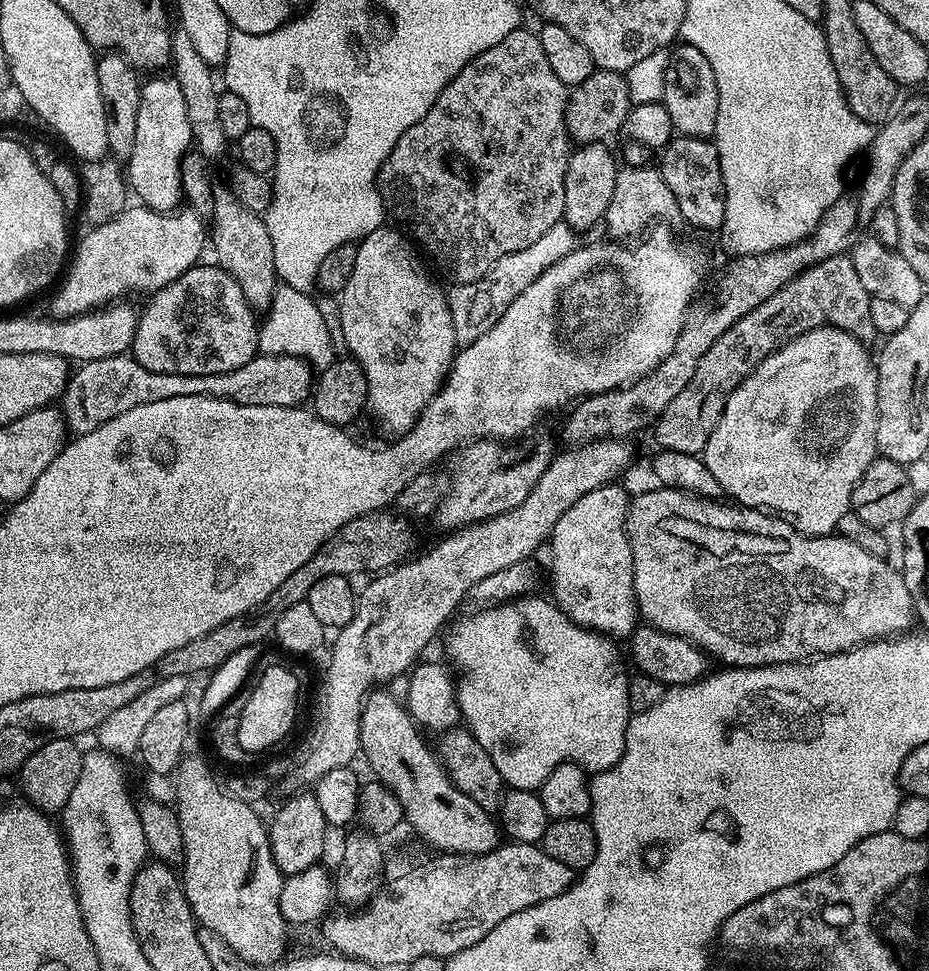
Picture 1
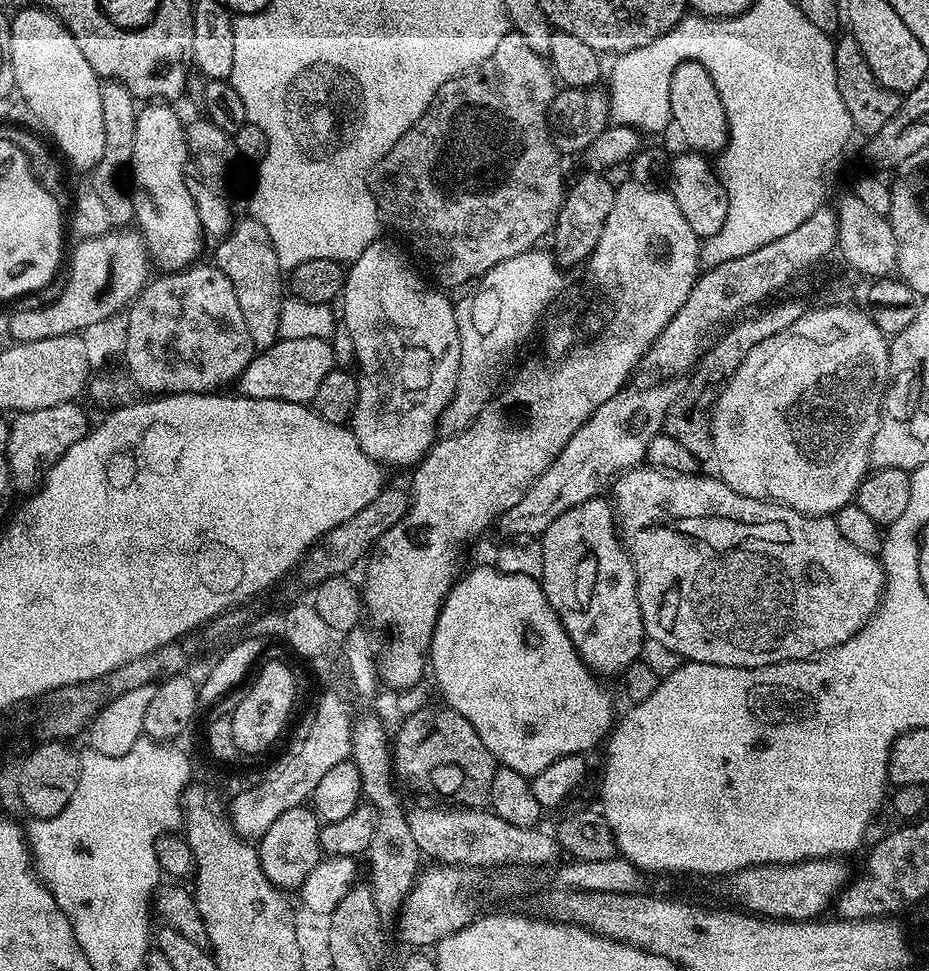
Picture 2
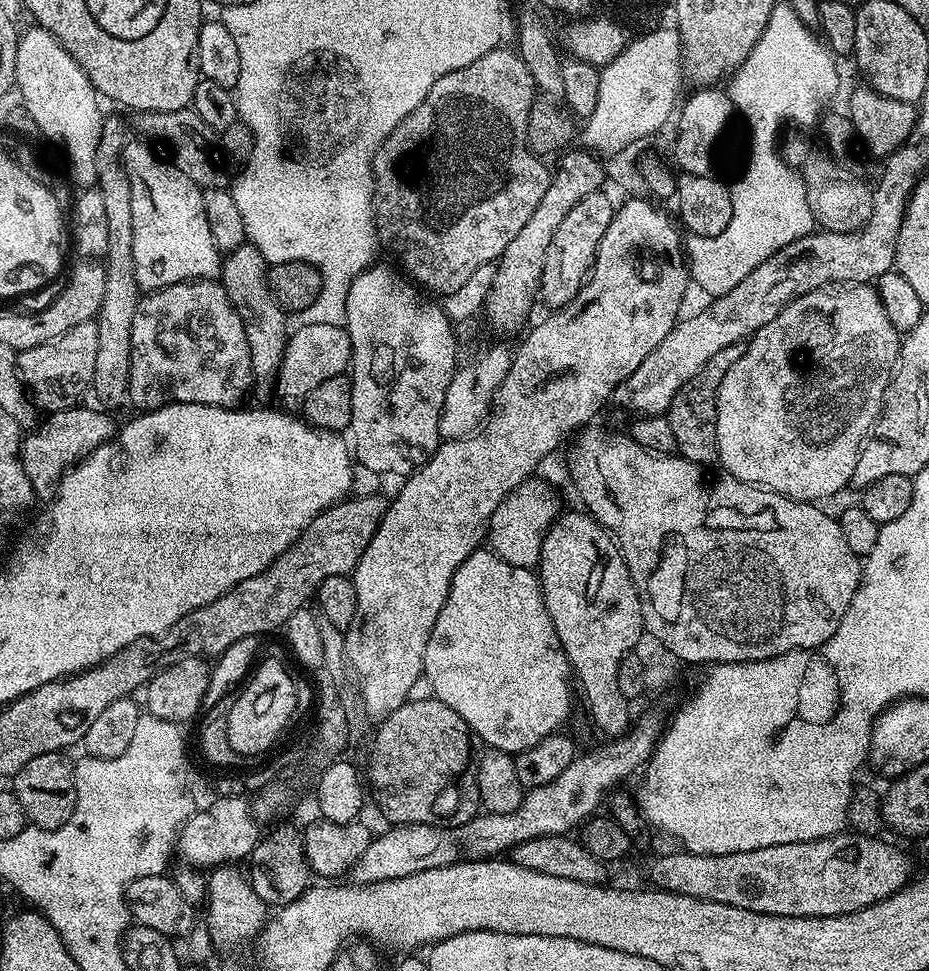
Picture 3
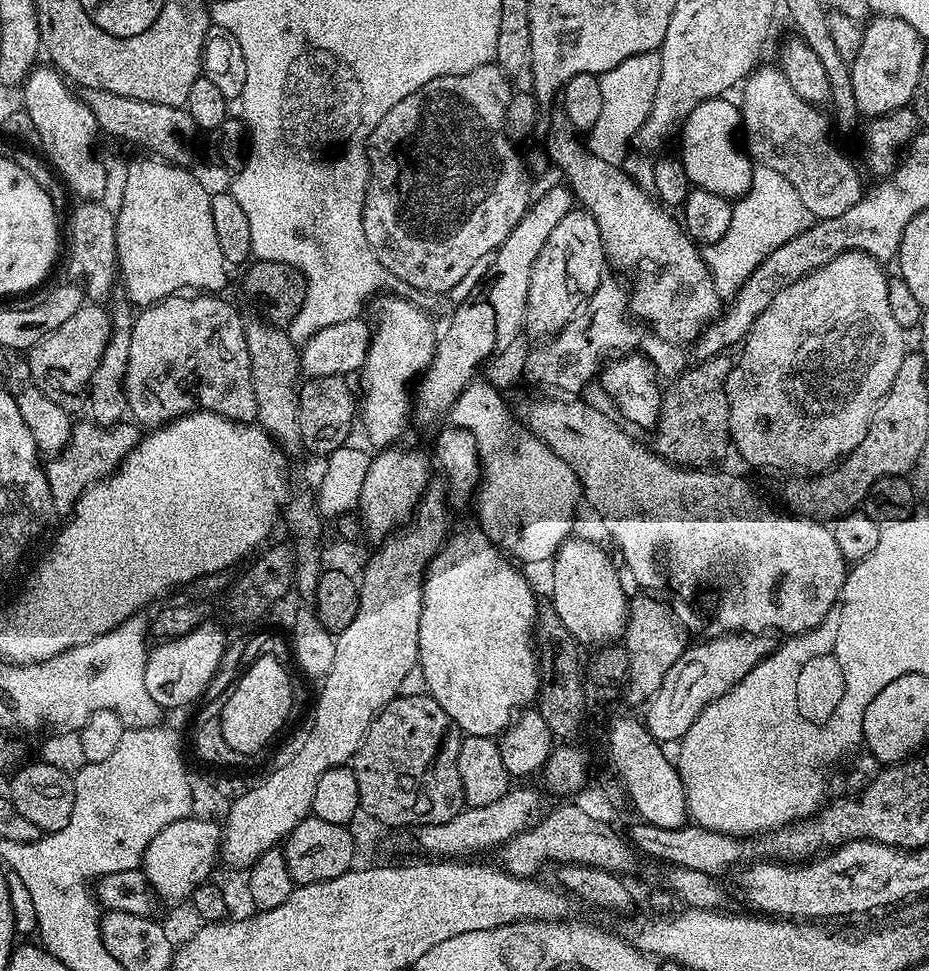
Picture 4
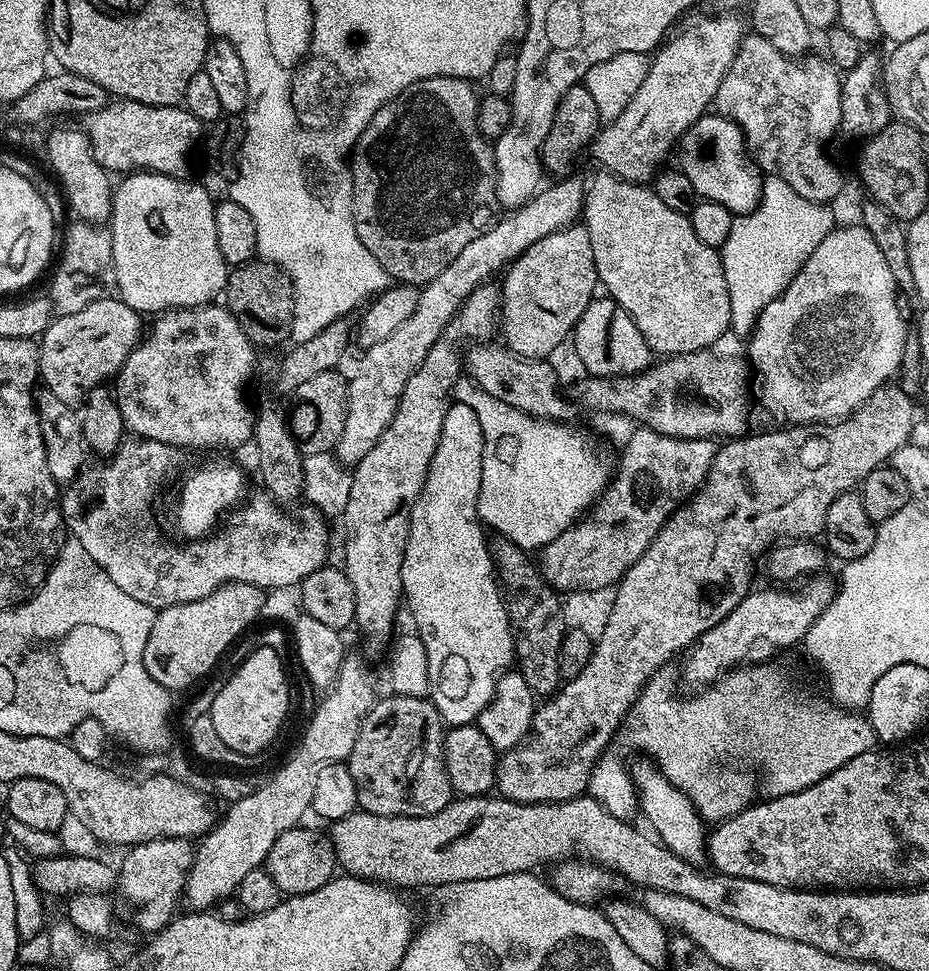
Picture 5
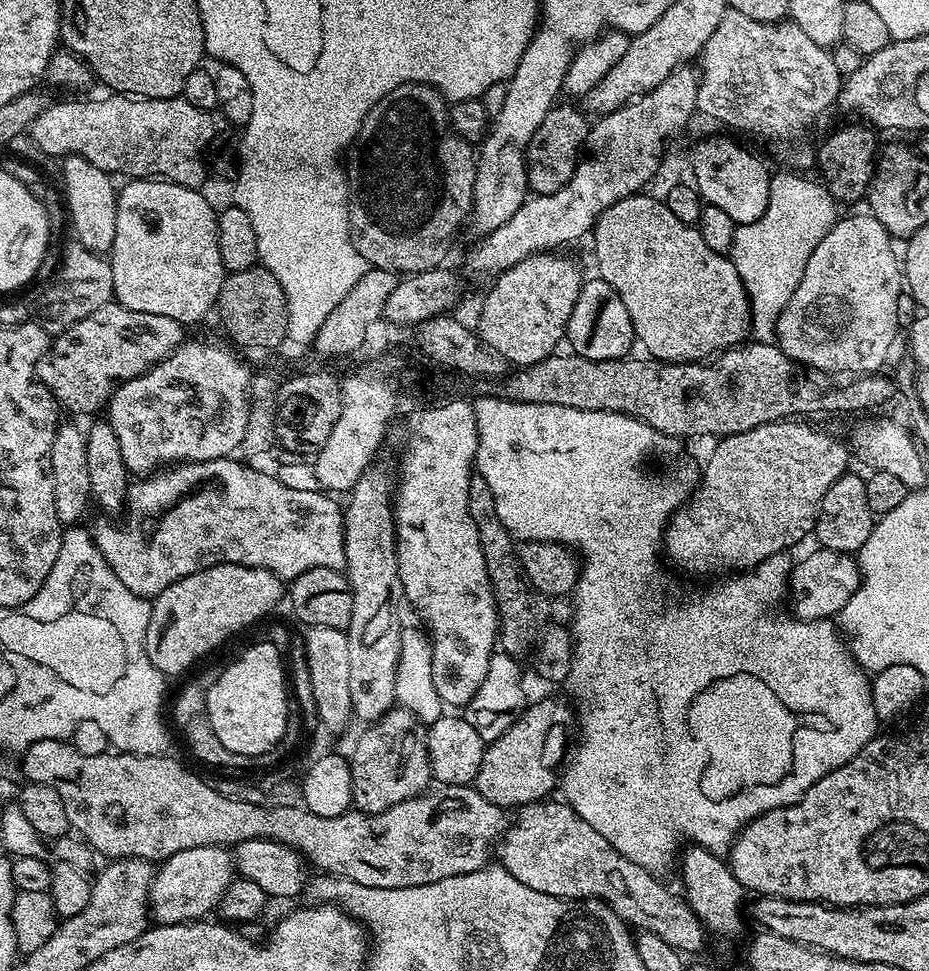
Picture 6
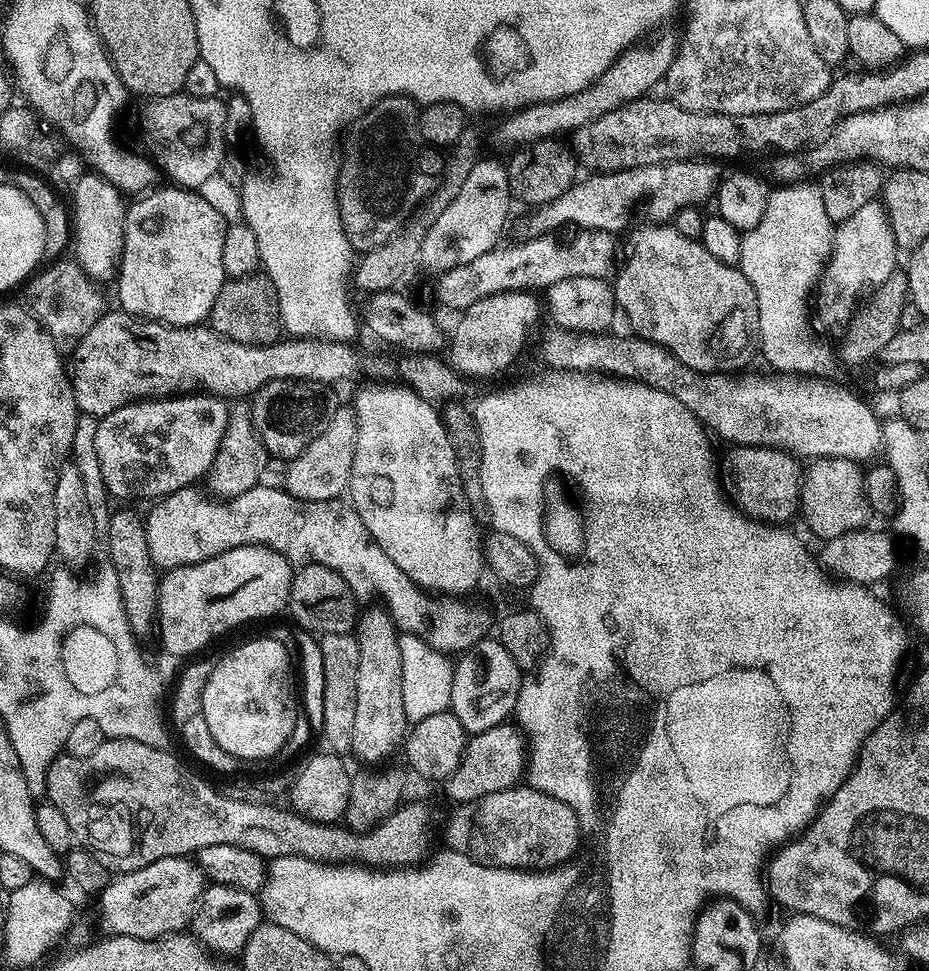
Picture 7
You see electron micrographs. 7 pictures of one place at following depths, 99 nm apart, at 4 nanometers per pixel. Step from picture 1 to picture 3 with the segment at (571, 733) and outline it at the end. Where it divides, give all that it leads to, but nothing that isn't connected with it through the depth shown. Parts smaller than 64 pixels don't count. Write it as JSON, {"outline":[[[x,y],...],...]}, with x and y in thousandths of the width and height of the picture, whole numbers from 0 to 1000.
{"outline":[[[513,566],[508,568],[497,583],[489,591],[484,599],[484,608],[480,620],[476,624],[476,632],[471,632],[471,641],[467,641],[467,649],[463,649],[463,661],[459,661],[459,678],[456,679],[456,695],[463,698],[465,716],[473,720],[489,735],[493,735],[504,745],[504,753],[509,759],[522,762],[525,770],[535,770],[541,774],[565,774],[571,768],[583,764],[583,760],[602,755],[603,750],[611,742],[616,733],[616,709],[618,713],[616,689],[611,686],[611,679],[607,668],[603,666],[603,658],[596,649],[596,641],[592,641],[592,632],[588,628],[586,613],[581,607],[578,590],[572,585],[554,585],[539,573],[529,566]]]}

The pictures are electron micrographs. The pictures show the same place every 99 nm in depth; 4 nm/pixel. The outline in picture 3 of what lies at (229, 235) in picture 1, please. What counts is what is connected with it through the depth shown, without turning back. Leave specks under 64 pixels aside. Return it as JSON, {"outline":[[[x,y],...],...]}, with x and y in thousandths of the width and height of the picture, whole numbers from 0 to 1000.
{"outline":[[[264,249],[256,257],[240,265],[235,291],[243,299],[245,310],[252,315],[256,327],[260,327],[260,340],[265,340],[265,356],[269,356],[269,377],[274,407],[288,414],[295,408],[295,392],[304,377],[312,345],[312,330],[288,294],[291,273],[272,251]]]}

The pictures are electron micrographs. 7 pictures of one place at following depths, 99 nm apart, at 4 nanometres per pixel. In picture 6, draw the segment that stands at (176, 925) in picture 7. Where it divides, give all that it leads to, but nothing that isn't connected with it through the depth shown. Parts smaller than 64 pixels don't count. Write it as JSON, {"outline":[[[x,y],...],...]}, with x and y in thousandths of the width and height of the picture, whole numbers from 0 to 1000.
{"outline":[[[209,871],[209,875],[192,875],[167,895],[159,918],[159,937],[169,953],[201,952],[221,946],[224,938],[236,936],[239,921],[252,904],[252,882],[244,872]]]}

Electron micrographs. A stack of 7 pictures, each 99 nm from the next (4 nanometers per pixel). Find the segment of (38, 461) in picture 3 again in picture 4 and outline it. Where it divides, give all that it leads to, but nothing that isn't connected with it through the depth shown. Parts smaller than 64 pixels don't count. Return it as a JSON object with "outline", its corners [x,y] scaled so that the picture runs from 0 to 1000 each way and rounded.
{"outline":[[[99,432],[79,436],[75,455],[66,465],[55,471],[56,475],[47,478],[50,496],[54,496],[54,509],[58,513],[61,528],[73,529],[82,522],[84,513],[104,494],[121,489],[140,467],[151,458],[152,438],[145,435],[127,437],[102,437]]]}

